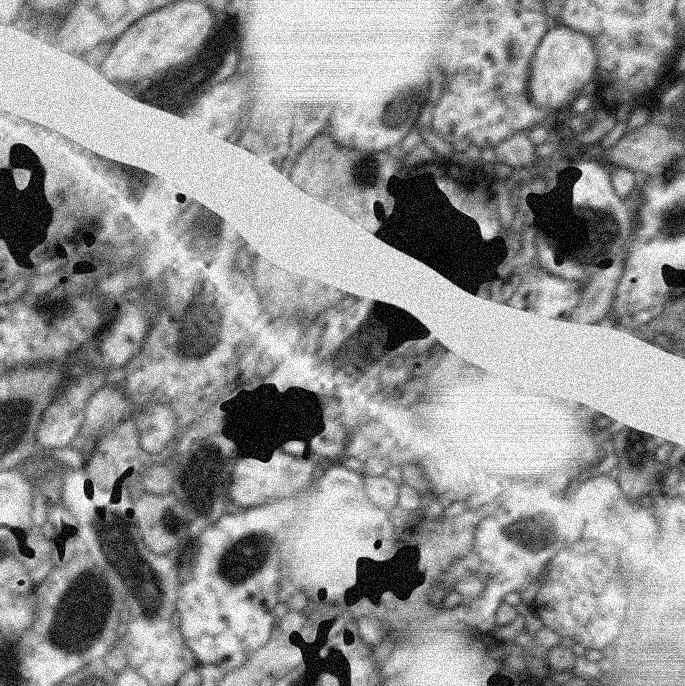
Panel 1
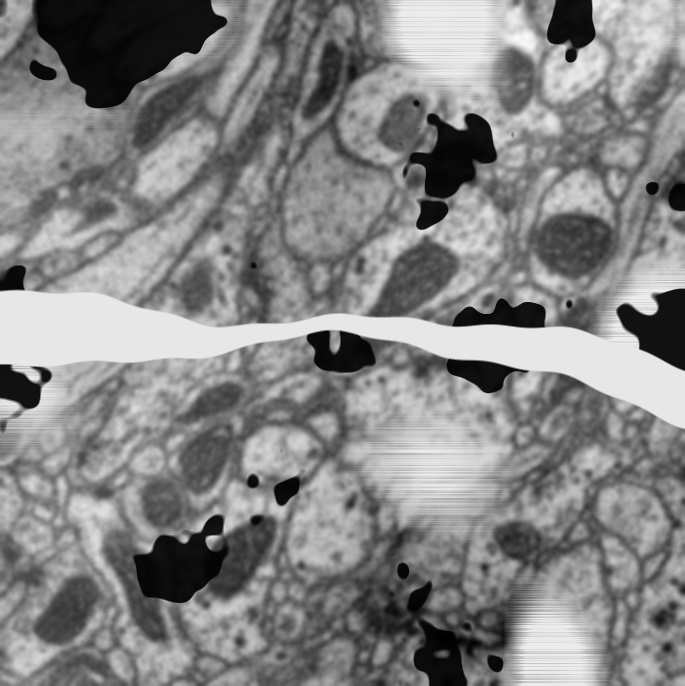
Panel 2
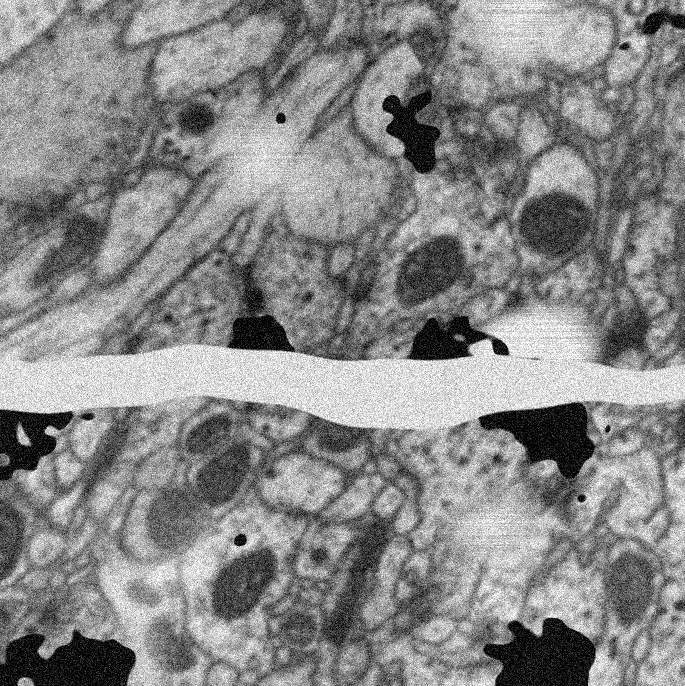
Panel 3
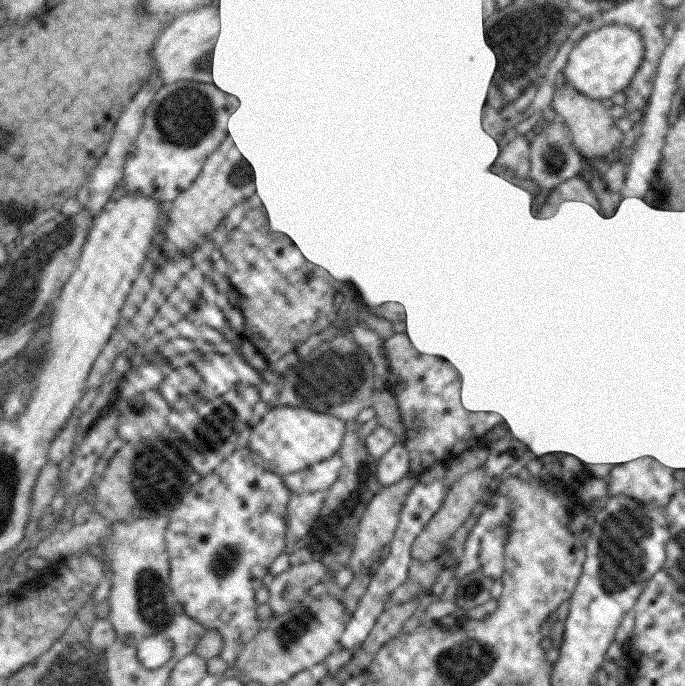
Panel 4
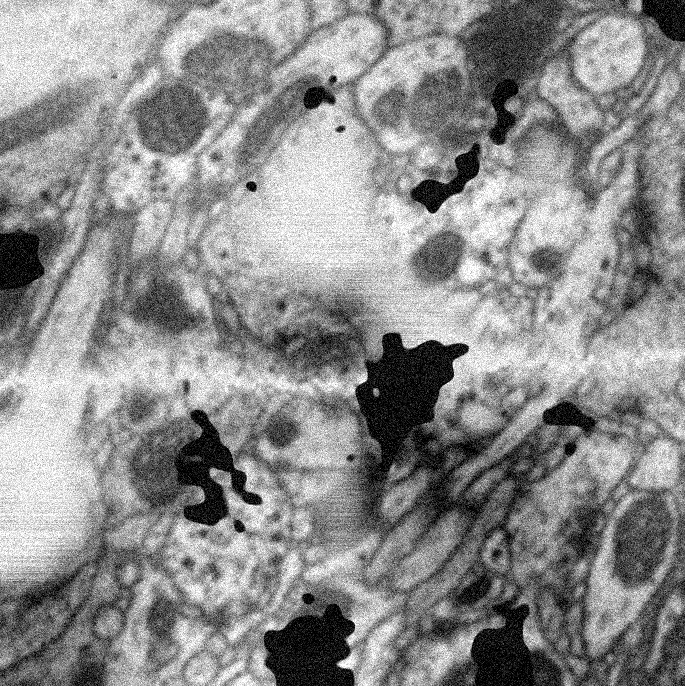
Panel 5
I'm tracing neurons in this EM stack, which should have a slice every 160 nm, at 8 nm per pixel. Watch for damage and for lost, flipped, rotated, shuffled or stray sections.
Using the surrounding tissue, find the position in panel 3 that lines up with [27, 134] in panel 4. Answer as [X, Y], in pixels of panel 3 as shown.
[36, 130]

